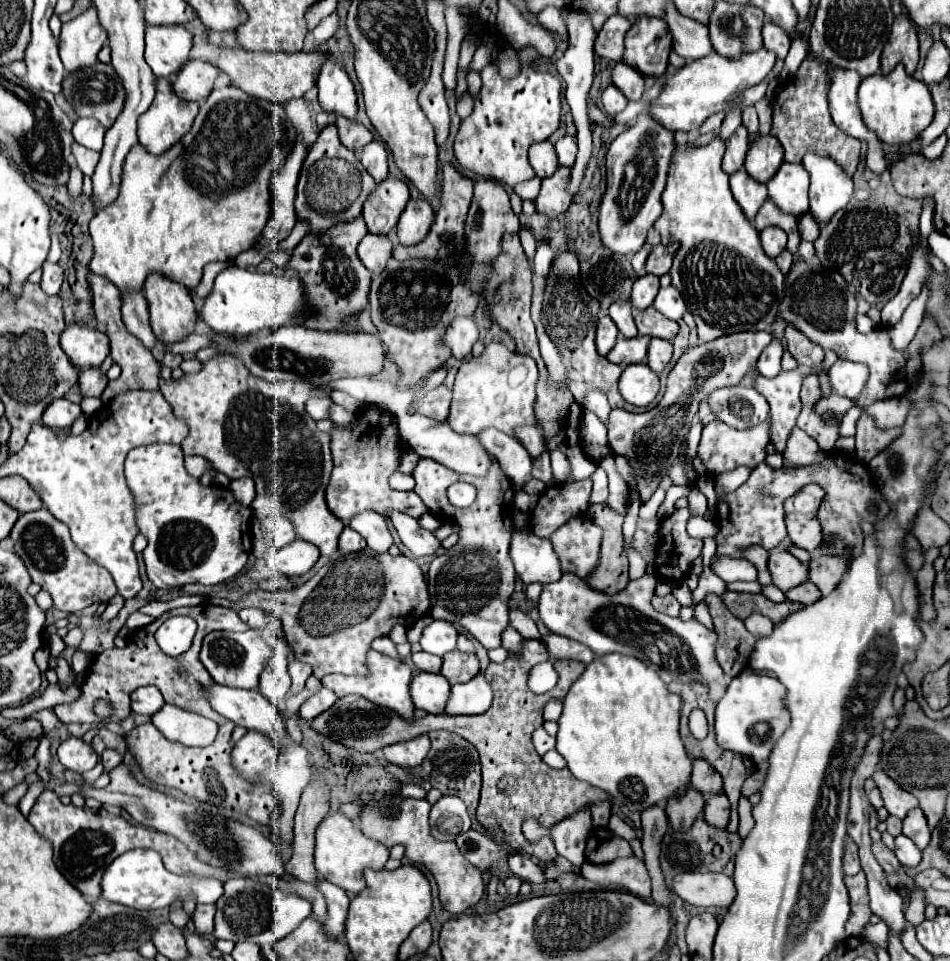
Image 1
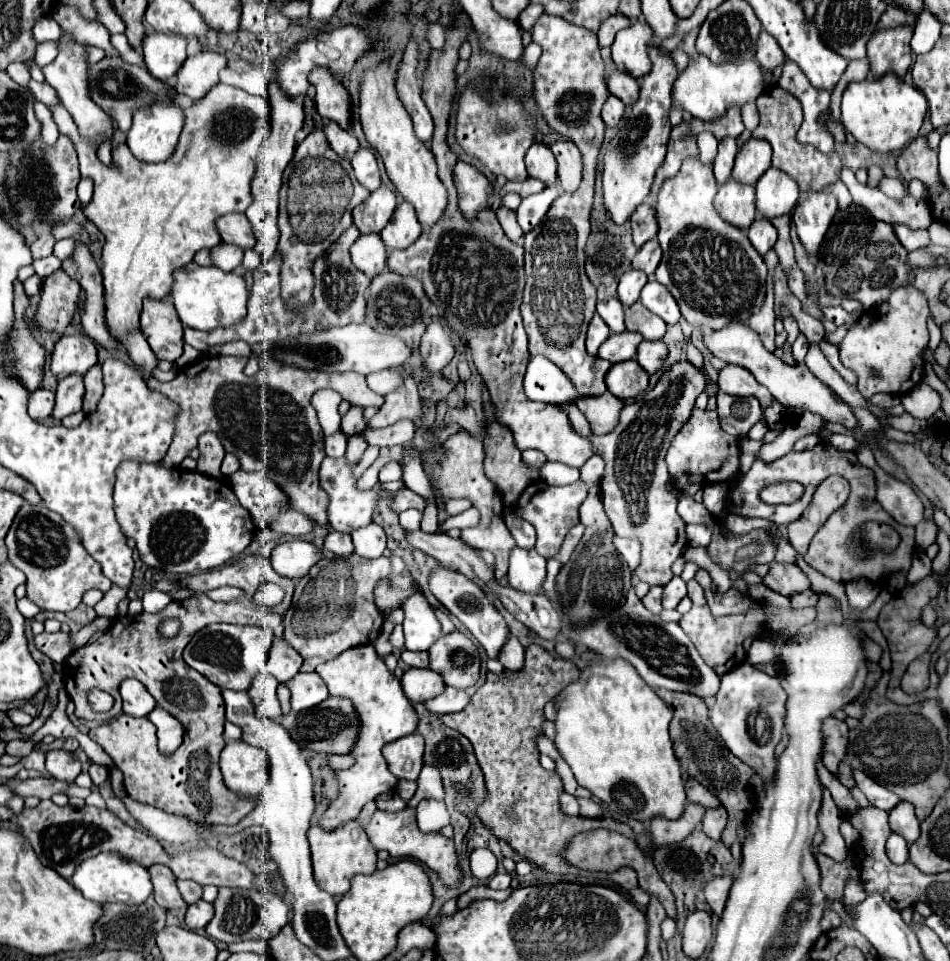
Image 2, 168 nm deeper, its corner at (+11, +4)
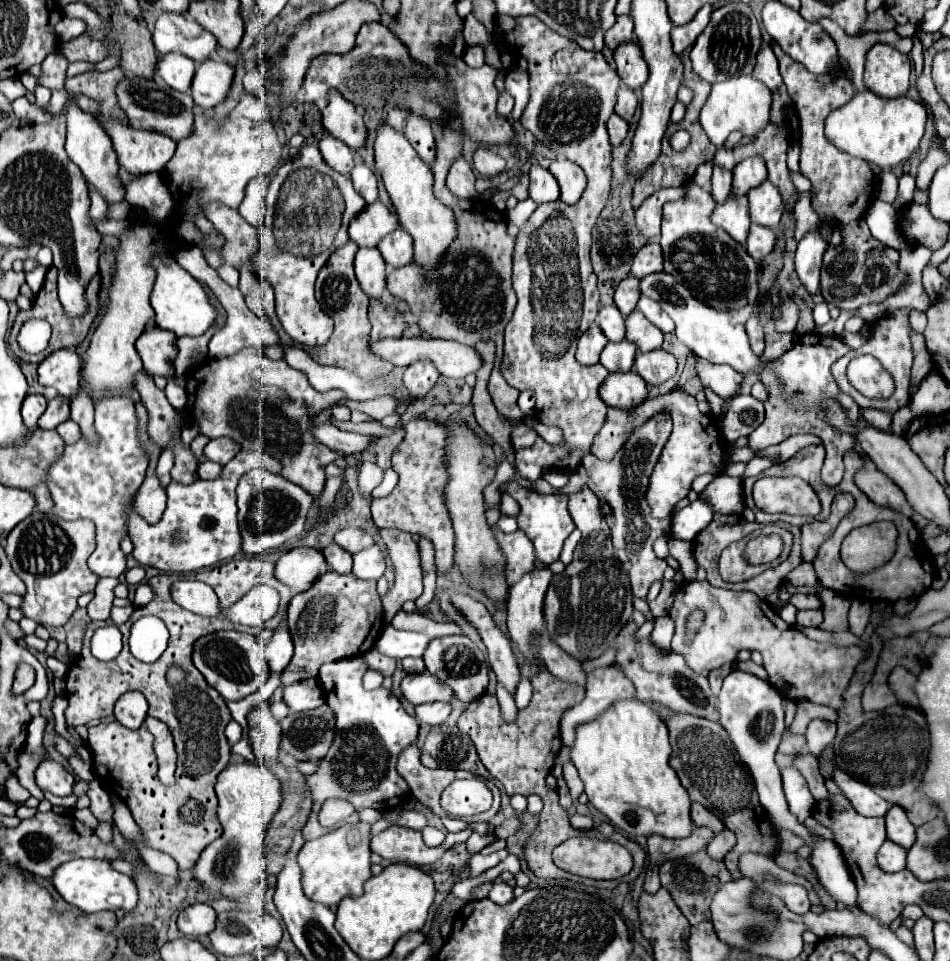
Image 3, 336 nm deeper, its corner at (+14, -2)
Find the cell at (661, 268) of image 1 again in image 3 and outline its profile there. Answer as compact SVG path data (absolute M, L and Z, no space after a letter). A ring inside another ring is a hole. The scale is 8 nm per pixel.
M646 243L634 257L634 263L632 263L632 273L642 279L644 275L650 275L650 273L656 273L656 271L662 271L662 251L660 251L660 245L658 243Z

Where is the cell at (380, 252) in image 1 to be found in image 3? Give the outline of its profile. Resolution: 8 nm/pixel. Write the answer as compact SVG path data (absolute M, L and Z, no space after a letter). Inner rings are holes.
M358 249L354 259L354 271L356 279L360 283L360 289L372 297L380 299L386 287L386 263L378 249Z

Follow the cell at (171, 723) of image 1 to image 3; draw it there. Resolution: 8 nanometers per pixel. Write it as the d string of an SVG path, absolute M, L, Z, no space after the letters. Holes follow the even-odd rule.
M146 717L144 725L154 735L154 753L156 753L158 765L160 765L158 777L160 777L162 785L172 785L174 783L174 769L176 769L176 751L174 751L172 733L166 727L166 723L162 723L154 717Z

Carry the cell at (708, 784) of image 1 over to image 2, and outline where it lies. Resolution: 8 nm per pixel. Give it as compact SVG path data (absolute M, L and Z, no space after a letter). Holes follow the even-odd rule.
M687 777L685 791L687 791L687 799L693 803L699 803L703 807L717 807L719 805L719 799L707 787L699 785L699 781L695 781L695 777Z

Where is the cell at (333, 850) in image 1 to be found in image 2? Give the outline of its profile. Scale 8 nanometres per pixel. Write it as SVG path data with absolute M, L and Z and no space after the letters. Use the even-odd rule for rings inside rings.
M347 821L339 825L333 831L325 831L319 825L313 825L307 833L309 845L311 845L311 859L313 859L313 871L315 871L315 881L321 885L331 895L345 895L349 891L351 879L357 873L369 875L375 871L377 863L377 851L369 843L361 823L357 821Z

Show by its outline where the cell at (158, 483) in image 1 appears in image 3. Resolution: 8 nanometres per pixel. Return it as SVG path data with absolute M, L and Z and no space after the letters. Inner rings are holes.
M264 449L240 451L232 461L222 467L216 479L198 479L190 485L170 483L166 487L168 507L156 525L146 523L132 507L128 509L128 535L134 543L134 559L140 565L160 569L164 573L192 573L212 567L224 559L232 559L242 551L242 537L238 529L238 507L236 507L236 485L244 471L254 467L266 467L272 473L280 473L280 461L272 459Z

